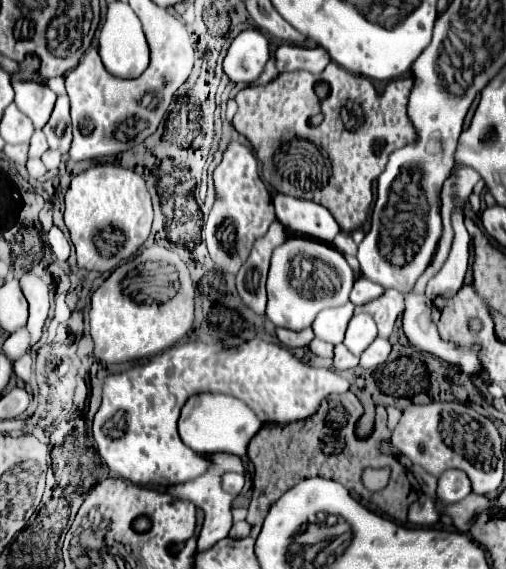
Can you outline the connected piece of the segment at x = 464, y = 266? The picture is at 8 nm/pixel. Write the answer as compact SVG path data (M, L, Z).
M455 201L452 213L452 226L455 231L453 247L451 253L445 261L441 271L437 276L427 283L425 294L429 299L434 300L438 296L451 298L463 286L465 274L469 267L469 245L471 237L467 235L467 229L464 225L464 214L462 212L463 203Z

